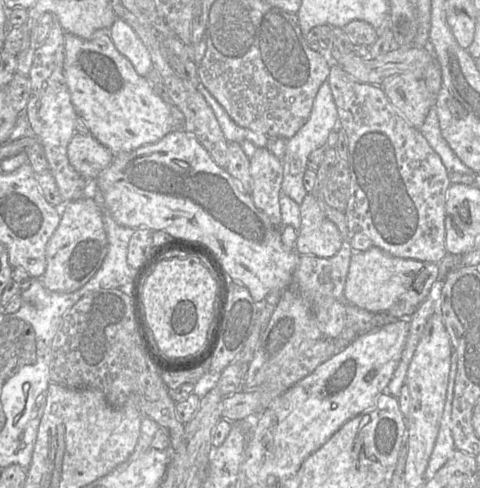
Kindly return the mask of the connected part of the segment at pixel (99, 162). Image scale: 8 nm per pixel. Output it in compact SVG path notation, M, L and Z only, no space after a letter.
M75 133L68 144L71 166L88 181L96 181L113 161L114 154L90 134Z

